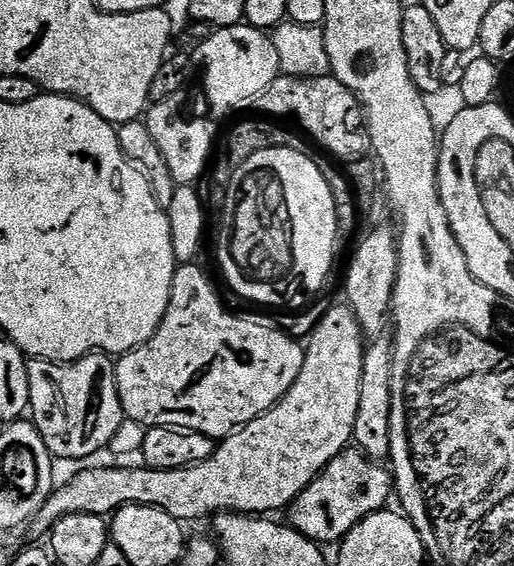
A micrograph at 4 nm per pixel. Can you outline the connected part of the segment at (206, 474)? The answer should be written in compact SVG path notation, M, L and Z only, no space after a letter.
M349 306L330 308L322 316L322 321L314 328L310 344L305 345L304 366L296 382L286 391L286 397L274 404L260 418L248 422L237 432L227 436L215 447L214 452L204 462L193 464L180 470L152 470L145 466L138 468L86 468L78 472L67 484L59 483L50 496L40 506L28 525L34 536L49 537L50 532L68 514L96 514L109 517L118 509L129 504L143 504L164 510L180 522L213 518L219 514L274 514L289 509L294 499L313 482L316 477L354 439L356 426L356 406L360 406L360 374L362 373L362 353L364 333Z

